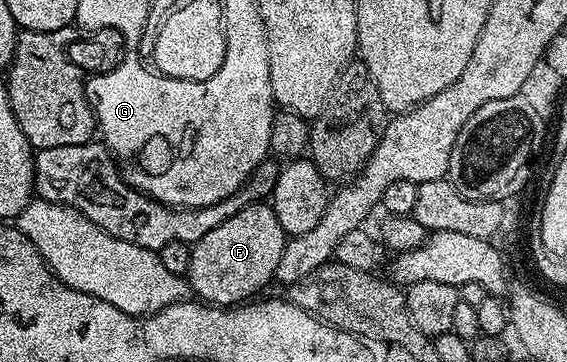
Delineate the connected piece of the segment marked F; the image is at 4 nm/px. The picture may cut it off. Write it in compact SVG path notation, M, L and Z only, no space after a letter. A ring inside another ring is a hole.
M266 203L244 206L232 219L212 227L204 239L191 248L191 263L185 276L195 298L207 305L233 307L249 302L266 284L274 281L276 263L286 246L288 235L280 227L273 208Z

